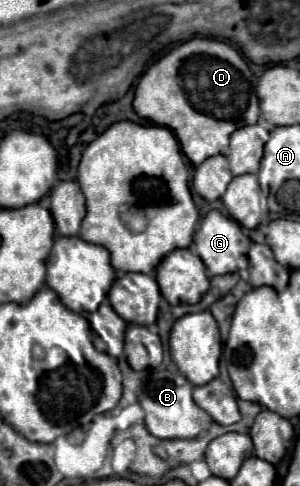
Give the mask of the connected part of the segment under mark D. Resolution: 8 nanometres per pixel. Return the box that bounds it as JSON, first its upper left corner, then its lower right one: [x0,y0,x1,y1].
[132,37,258,165]

